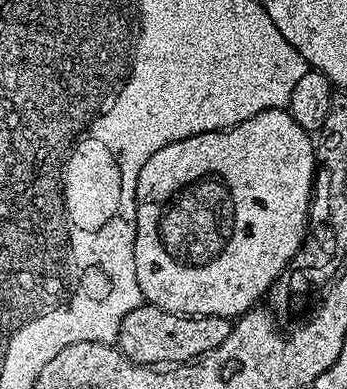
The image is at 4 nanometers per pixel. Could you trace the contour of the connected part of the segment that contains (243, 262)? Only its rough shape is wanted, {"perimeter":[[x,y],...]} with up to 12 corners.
{"perimeter":[[285,108],[167,144],[135,276],[236,320],[305,241],[315,142]]}

